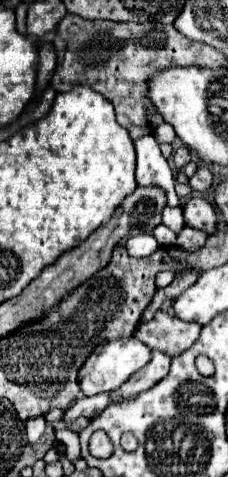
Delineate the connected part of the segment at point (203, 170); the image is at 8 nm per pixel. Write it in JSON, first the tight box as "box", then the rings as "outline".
{"box":[190,165,212,191],"outline":[[[200,165],[198,171],[190,177],[190,187],[194,191],[206,191],[206,189],[210,189],[210,185],[212,185],[212,173],[208,167]]]}

